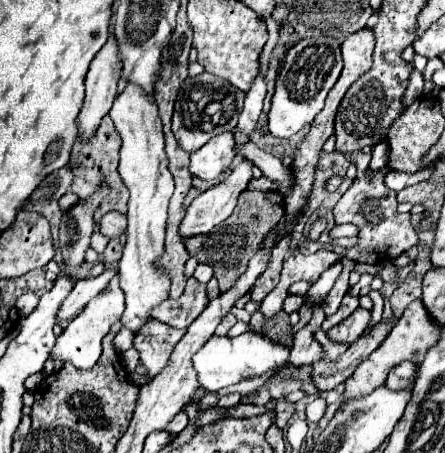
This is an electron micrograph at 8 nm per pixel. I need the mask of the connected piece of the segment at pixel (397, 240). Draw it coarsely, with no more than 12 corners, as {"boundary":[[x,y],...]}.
{"boundary":[[360,176],[334,206],[358,244],[356,264],[396,260],[418,242],[382,176]]}

